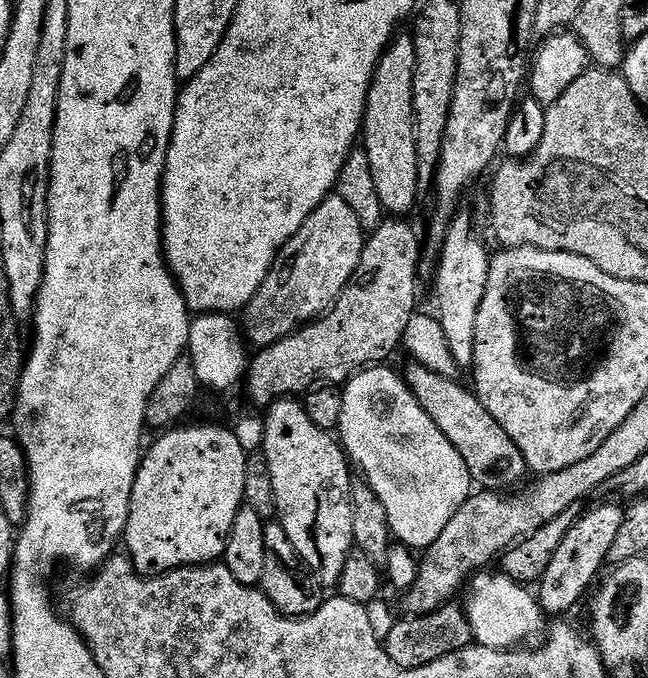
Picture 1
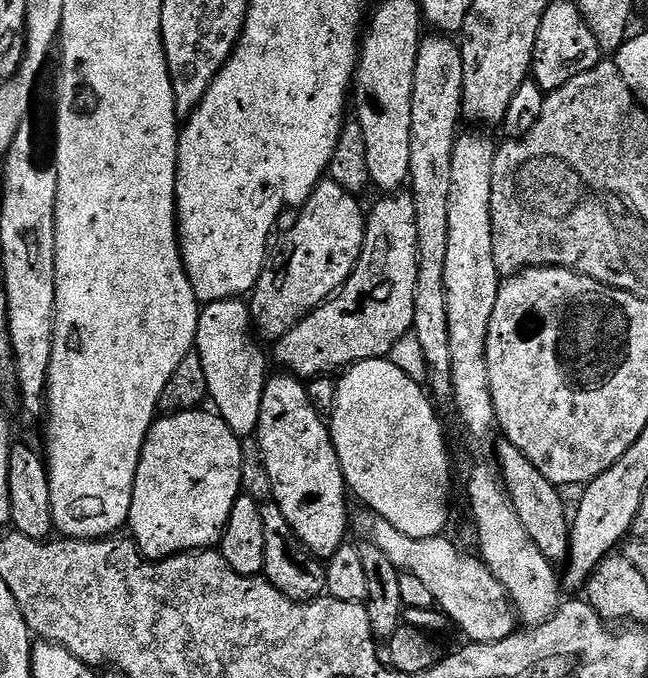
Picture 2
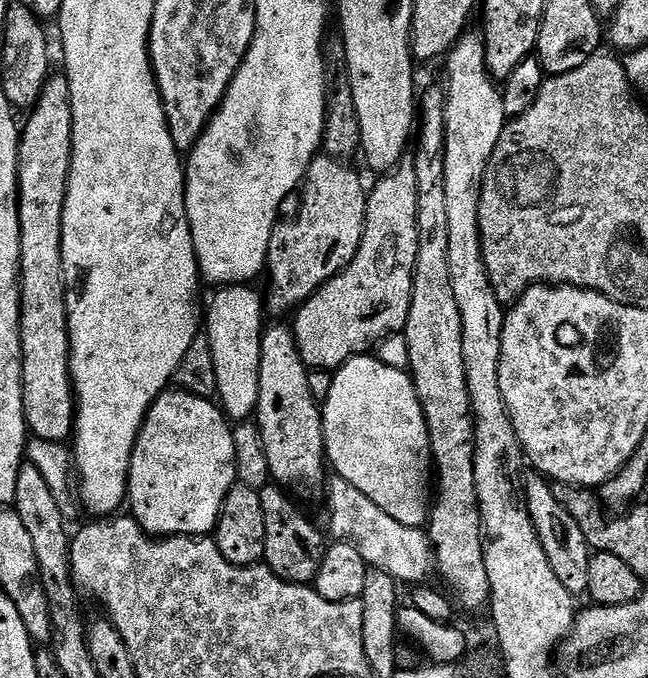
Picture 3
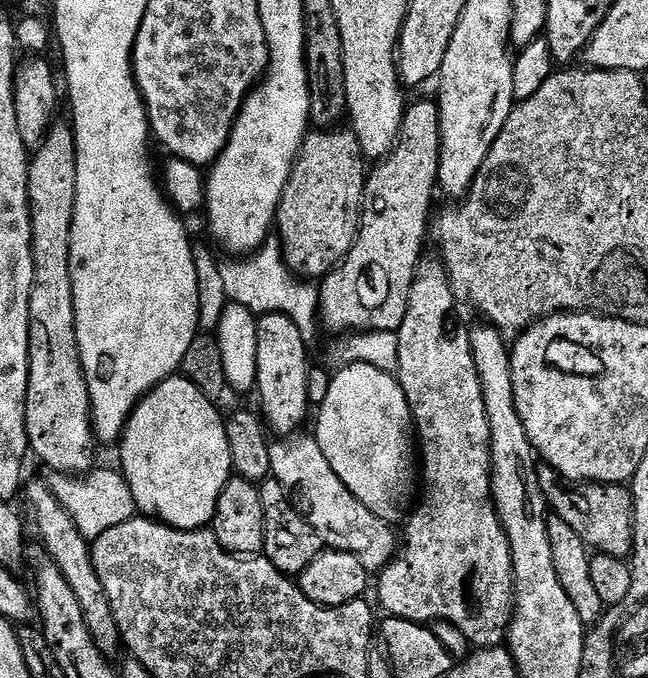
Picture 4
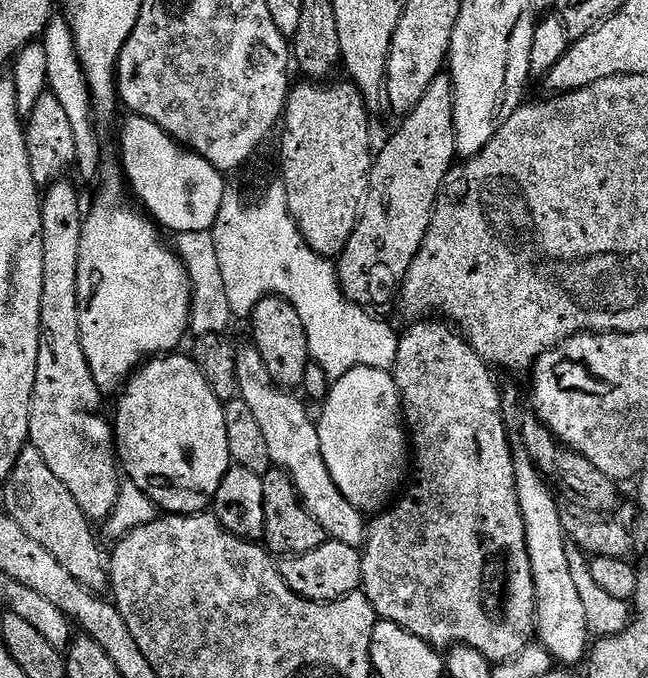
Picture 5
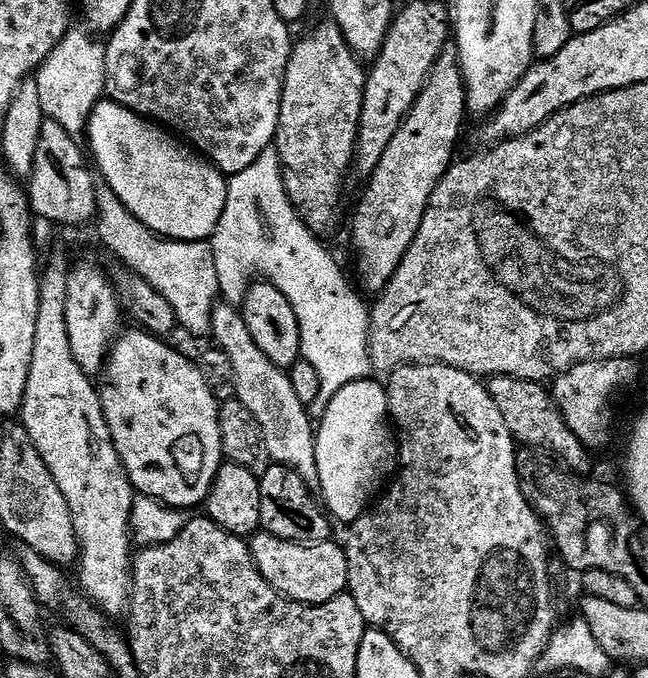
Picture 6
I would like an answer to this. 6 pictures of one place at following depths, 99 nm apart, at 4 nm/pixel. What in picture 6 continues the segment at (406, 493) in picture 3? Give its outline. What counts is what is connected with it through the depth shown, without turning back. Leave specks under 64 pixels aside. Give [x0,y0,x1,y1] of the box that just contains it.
[316,379,398,526]

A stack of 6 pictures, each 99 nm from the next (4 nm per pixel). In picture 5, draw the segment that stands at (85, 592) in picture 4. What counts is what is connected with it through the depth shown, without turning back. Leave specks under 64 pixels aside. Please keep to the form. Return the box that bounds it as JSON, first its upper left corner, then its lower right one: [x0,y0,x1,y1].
[2,446,109,594]

